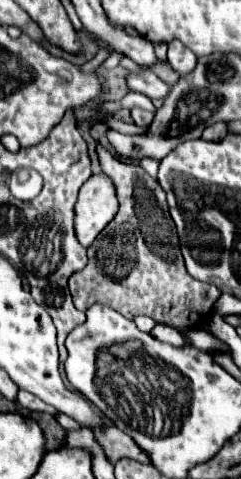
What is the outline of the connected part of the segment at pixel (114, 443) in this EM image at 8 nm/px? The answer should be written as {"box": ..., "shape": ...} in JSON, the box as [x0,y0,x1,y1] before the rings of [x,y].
{"box":[99,425,151,463],"shape":[[[107,425],[107,439],[99,439],[103,447],[107,447],[107,455],[111,455],[111,463],[115,463],[121,457],[131,457],[139,463],[151,463],[149,455],[123,431],[119,431],[113,425]]]}

